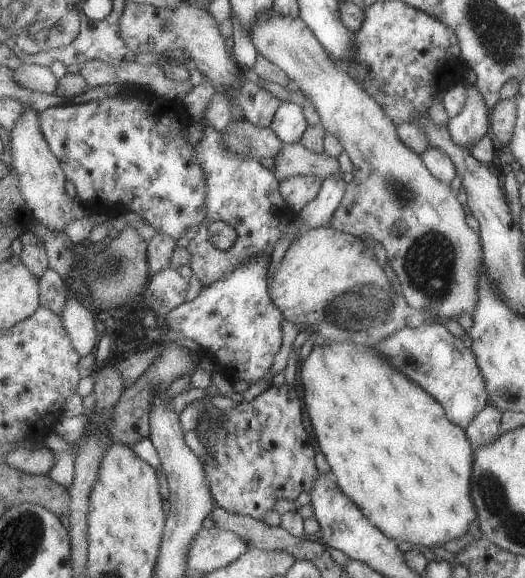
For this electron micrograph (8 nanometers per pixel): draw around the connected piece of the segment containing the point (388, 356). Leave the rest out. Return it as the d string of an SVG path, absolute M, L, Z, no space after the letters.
M426 322L420 327L403 327L382 338L375 349L383 355L393 370L398 370L405 378L414 382L418 387L427 391L445 409L447 420L463 430L475 420L475 417L489 404L487 389L481 371L477 366L477 359L471 349L465 347L461 339L452 335L445 324Z

